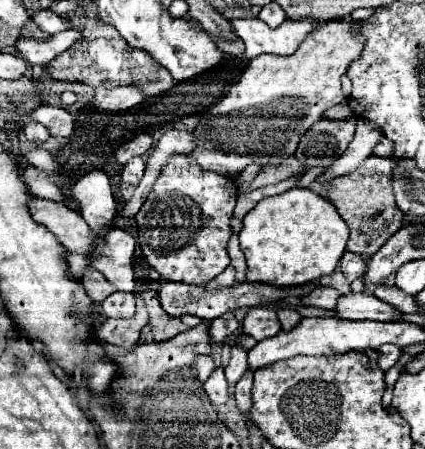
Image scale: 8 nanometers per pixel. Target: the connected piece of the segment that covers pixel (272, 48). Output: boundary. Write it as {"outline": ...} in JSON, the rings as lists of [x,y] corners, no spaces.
{"outline":[[[239,18],[231,20],[235,32],[247,46],[247,58],[257,58],[261,54],[293,54],[299,44],[323,24],[313,18],[285,20],[277,28],[269,28],[259,18]]]}

